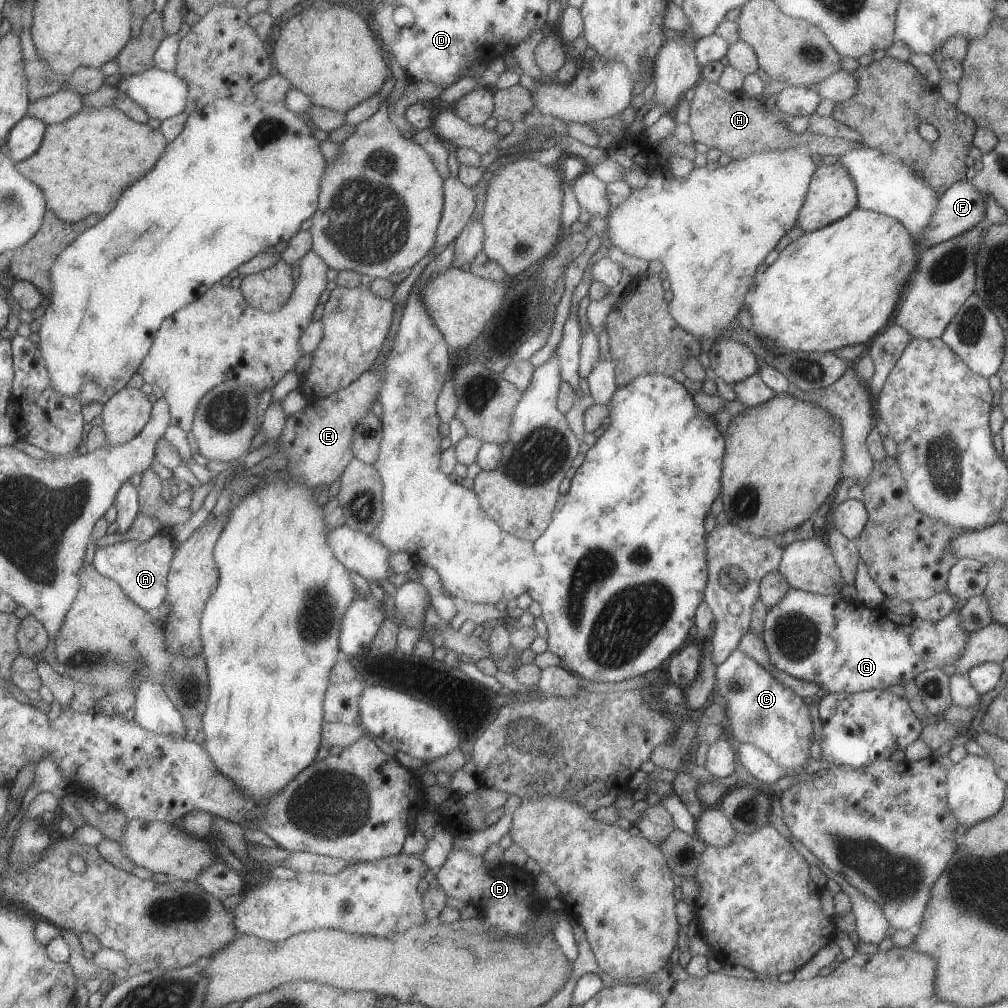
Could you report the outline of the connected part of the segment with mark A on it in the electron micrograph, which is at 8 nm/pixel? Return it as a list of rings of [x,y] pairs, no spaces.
[[[162,527],[145,542],[121,541],[96,548],[91,565],[97,573],[116,582],[133,604],[158,613],[165,602],[166,576],[178,544],[171,535],[171,527]]]

